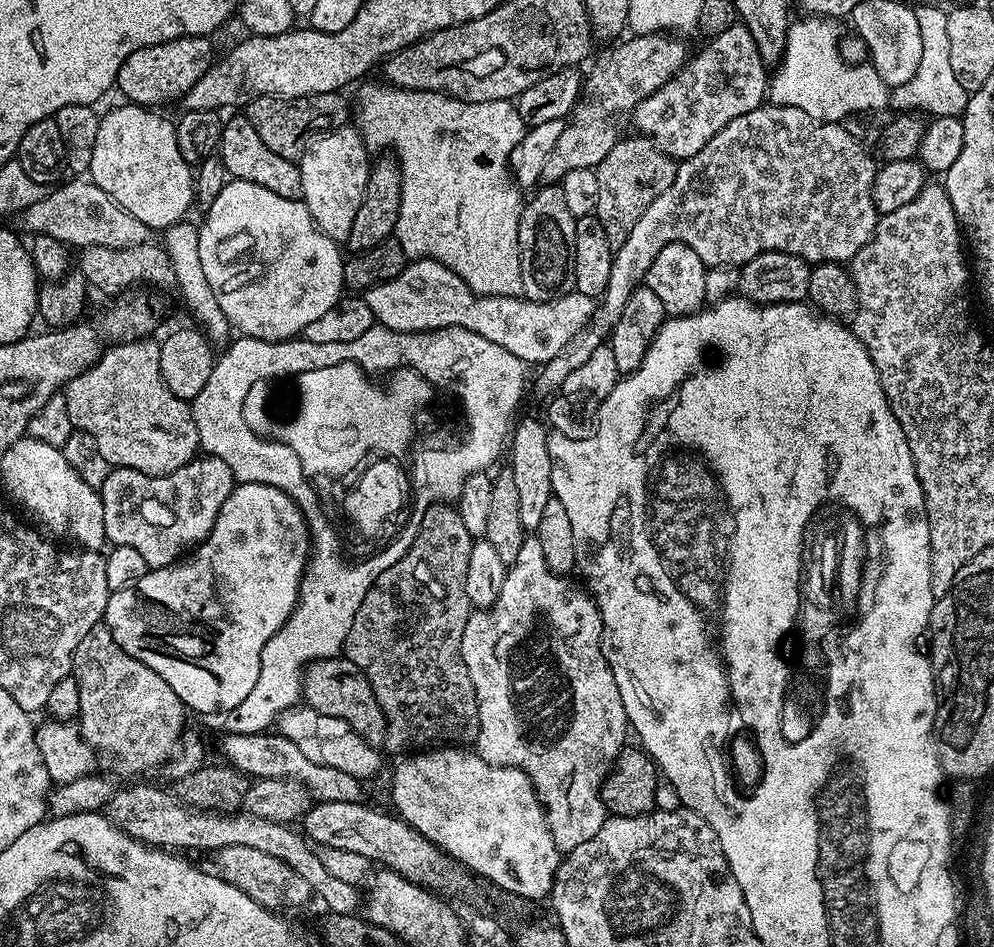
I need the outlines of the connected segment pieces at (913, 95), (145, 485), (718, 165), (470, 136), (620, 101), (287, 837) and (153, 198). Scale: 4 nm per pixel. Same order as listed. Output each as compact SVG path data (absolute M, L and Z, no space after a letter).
M932 4L919 5L916 8L918 30L922 33L922 62L918 62L918 70L914 70L914 78L902 86L891 89L890 104L900 114L925 114L935 118L938 116L963 117L964 107L968 104L969 92L962 90L958 78L954 78L954 70L950 67L950 37L946 32L945 9L935 8Z
M207 454L197 455L178 470L165 476L147 476L133 468L113 467L109 476L98 489L102 498L102 514L106 522L105 537L113 545L134 546L142 558L146 558L149 569L161 568L181 559L189 550L203 544L210 534L220 513L222 502L230 498L234 487L233 465L227 460Z
M774 103L750 110L750 114L742 114L742 118L734 118L734 122L722 126L722 130L718 130L718 134L714 134L714 138L710 138L710 142L706 142L706 146L702 146L702 150L698 150L698 154L694 154L689 160L681 160L677 163L676 177L674 182L670 182L670 190L666 190L666 194L658 194L658 198L654 198L654 202L650 202L650 206L646 209L646 214L642 214L642 218L638 218L638 223L634 225L634 230L630 230L626 242L622 247L615 249L612 258L610 282L606 286L602 297L603 311L605 308L610 314L609 317L612 318L622 314L630 294L647 277L650 270L650 262L654 262L654 258L658 258L658 254L667 244L685 244L690 246L690 250L694 250L694 254L698 254L698 258L702 258L702 262L713 269L715 269L714 267L728 268L731 264L743 266L746 262L750 262L750 258L754 258L763 252L794 254L798 258L805 260L809 266L851 262L858 254L858 250L866 247L872 235L876 232L878 213L872 191L876 185L878 164L874 156L874 161L872 161L871 154L844 127L845 125L840 122L810 118L810 114L806 114L806 110L798 110L794 106L782 108Z
M391 82L384 84L359 85L360 97L354 100L354 124L358 129L364 145L370 150L376 148L393 148L394 159L400 165L400 177L402 178L402 198L400 199L400 213L394 238L402 246L405 257L423 258L442 262L466 282L466 286L478 296L518 296L523 297L522 274L520 273L520 243L518 242L518 226L520 225L520 209L522 207L521 189L510 175L510 161L514 146L522 142L526 126L518 114L515 103L511 100L495 100L494 102L462 102L453 96L443 96L441 92L415 92L409 88L398 88Z
M672 34L633 35L632 40L626 39L621 39L609 56L602 57L589 76L587 73L582 84L582 95L572 109L562 134L558 136L558 143L540 175L541 181L558 182L570 174L570 170L592 168L600 164L618 139L616 124L612 119L623 112L624 115L631 113L646 97L666 86L666 82L676 76L690 56L680 41L683 39Z
M132 782L122 786L110 798L106 807L106 815L114 826L127 832L133 838L139 838L145 844L169 850L188 850L184 848L202 848L207 854L215 853L218 848L226 846L254 846L254 850L262 850L265 854L274 854L274 858L282 858L291 869L298 870L306 883L310 885L313 897L328 907L331 914L353 915L361 907L362 892L350 882L342 882L335 874L330 874L326 866L322 866L319 851L306 839L303 831L295 827L270 822L258 818L244 810L234 812L218 812L210 808L197 808L185 804L171 791L155 788L152 784Z
M121 103L121 108L112 108L108 113L100 116L98 126L98 139L94 141L94 154L92 155L92 167L90 179L97 184L122 210L134 214L138 222L142 222L147 228L163 230L172 224L181 223L188 212L188 207L194 204L194 168L182 158L182 150L178 150L178 138L176 137L176 125L170 119L159 116L159 111L151 107Z

